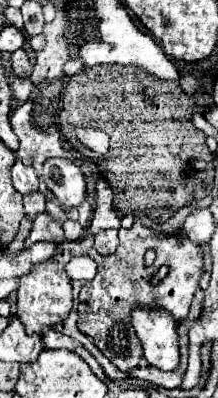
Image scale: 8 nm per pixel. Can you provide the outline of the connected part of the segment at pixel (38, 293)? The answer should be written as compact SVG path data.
M62 251L50 257L44 263L34 265L26 275L20 277L20 289L18 289L18 311L16 317L22 321L26 333L36 333L42 327L52 327L60 321L64 321L72 309L72 285L64 271L66 263L70 261L70 253Z

